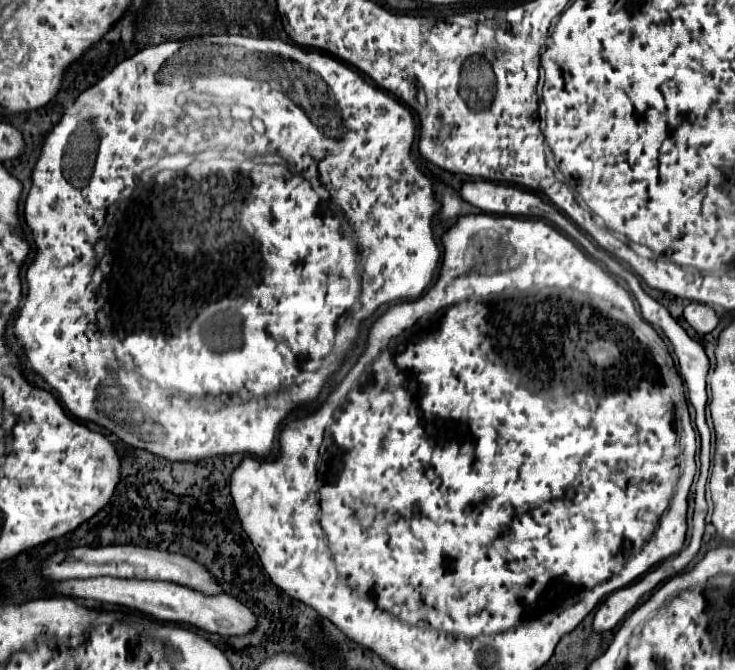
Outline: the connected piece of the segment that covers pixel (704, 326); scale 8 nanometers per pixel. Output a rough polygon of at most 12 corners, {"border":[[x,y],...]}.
{"border":[[691,302],[685,320],[697,334],[717,326],[713,308]]}

